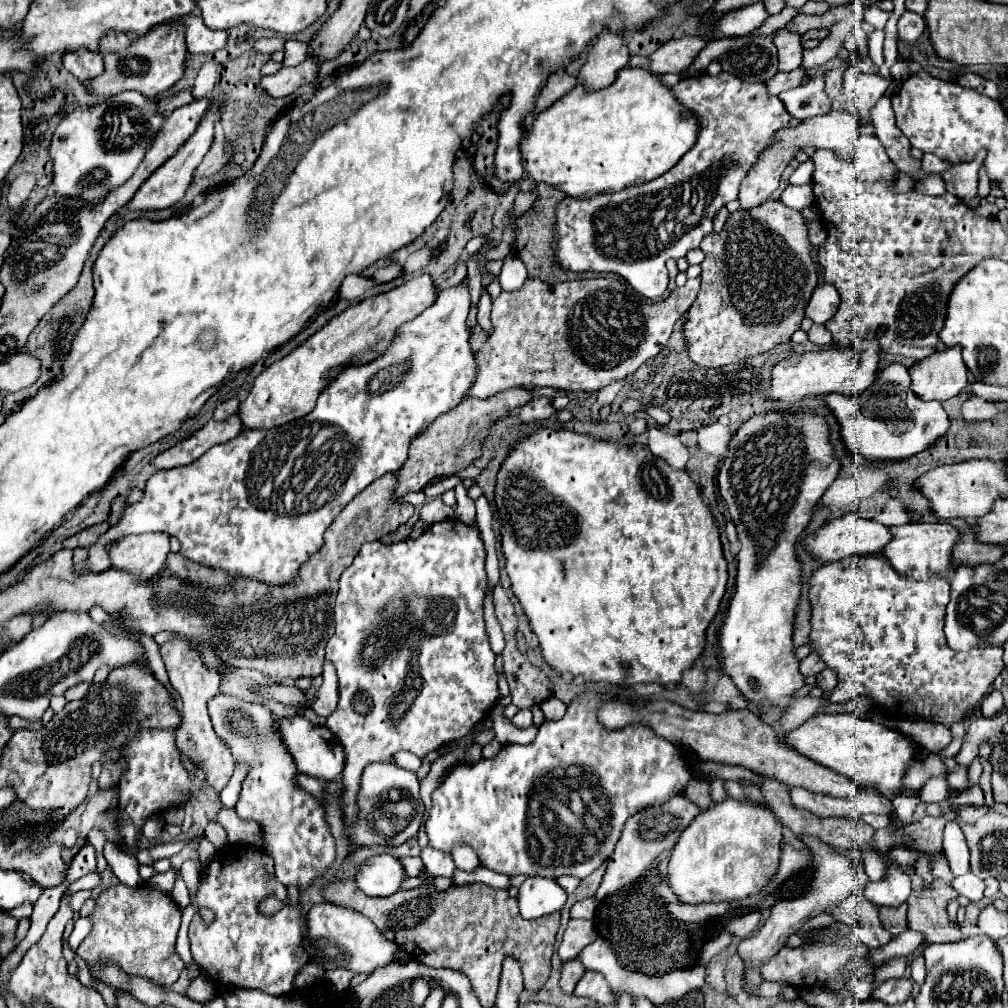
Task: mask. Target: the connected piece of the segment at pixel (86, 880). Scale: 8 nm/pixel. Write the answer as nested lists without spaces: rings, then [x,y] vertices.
[[[94,871],[94,873],[88,873],[88,875],[76,879],[74,883],[70,883],[68,889],[64,891],[64,895],[68,895],[68,893],[76,893],[76,891],[80,891],[80,889],[94,889],[94,887],[98,885],[98,881],[100,881],[100,877],[98,877],[96,871]]]

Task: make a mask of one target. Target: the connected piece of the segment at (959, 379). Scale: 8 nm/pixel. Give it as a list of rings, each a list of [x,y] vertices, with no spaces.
[[[950,347],[938,353],[932,353],[932,357],[926,357],[910,367],[910,389],[922,399],[922,401],[946,401],[954,395],[958,395],[966,383],[968,383],[968,369],[962,361],[960,347]]]

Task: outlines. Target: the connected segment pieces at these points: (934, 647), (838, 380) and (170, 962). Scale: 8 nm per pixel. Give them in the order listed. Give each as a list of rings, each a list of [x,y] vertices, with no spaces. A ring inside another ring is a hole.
[[[848,557],[830,565],[822,565],[810,577],[808,599],[812,605],[812,633],[808,637],[814,651],[828,669],[838,677],[838,685],[830,695],[832,703],[846,703],[858,695],[870,697],[886,709],[900,709],[900,719],[930,717],[938,723],[952,725],[962,721],[988,693],[994,679],[1000,675],[1002,647],[976,647],[968,653],[948,649],[944,637],[944,618],[950,585],[936,575],[928,581],[912,581],[892,573],[884,557]]]
[[[874,339],[874,341],[864,341],[856,349],[832,347],[832,349],[802,353],[792,359],[784,359],[772,369],[772,383],[766,393],[766,399],[786,401],[788,405],[794,405],[806,397],[820,397],[830,393],[840,393],[846,397],[860,395],[876,379],[878,355],[880,355],[880,347],[878,347],[878,341]]]
[[[120,883],[106,889],[96,899],[96,909],[90,913],[90,919],[92,919],[92,931],[86,935],[86,939],[78,947],[78,955],[88,965],[94,965],[98,959],[110,961],[110,963],[120,965],[128,975],[148,977],[160,987],[172,987],[178,981],[182,969],[186,967],[184,961],[176,953],[176,935],[182,923],[182,907],[170,897],[170,893],[148,889],[144,883],[138,887],[128,887]]]

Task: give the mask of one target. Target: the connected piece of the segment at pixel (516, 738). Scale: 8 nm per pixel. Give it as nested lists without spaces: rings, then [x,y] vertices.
[[[496,705],[490,713],[490,719],[492,719],[492,729],[496,733],[496,739],[506,745],[506,743],[520,743],[520,745],[528,745],[536,739],[538,735],[538,727],[532,725],[528,729],[516,729],[510,719],[506,717],[500,717],[500,705]]]

